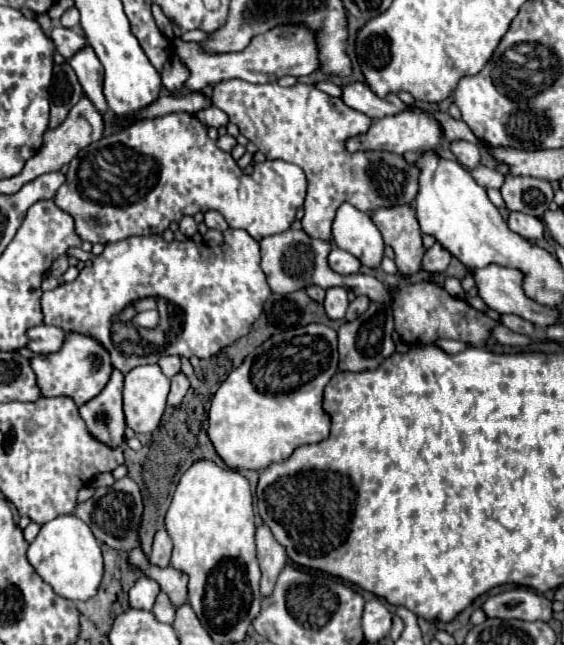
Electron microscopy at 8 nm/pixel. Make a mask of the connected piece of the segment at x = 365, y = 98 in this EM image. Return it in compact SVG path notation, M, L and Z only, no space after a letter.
M359 81L341 87L341 101L351 109L369 115L371 119L381 119L387 115L395 115L403 109L411 109L397 95L391 93L381 99L365 83L359 83Z

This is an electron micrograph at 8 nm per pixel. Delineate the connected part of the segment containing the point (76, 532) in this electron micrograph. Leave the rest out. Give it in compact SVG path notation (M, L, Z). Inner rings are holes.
M61 515L45 523L27 549L27 559L53 591L71 601L87 601L95 595L103 577L103 555L99 541L91 535L87 523L75 515Z

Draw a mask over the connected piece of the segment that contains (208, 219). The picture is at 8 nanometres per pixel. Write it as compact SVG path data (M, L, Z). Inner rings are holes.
M207 211L207 213L205 213L205 225L207 225L209 229L217 229L217 231L227 231L227 229L229 229L227 221L225 221L223 215L217 213L217 211Z

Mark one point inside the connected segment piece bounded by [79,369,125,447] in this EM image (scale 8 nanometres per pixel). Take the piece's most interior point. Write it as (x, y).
(104, 415)

